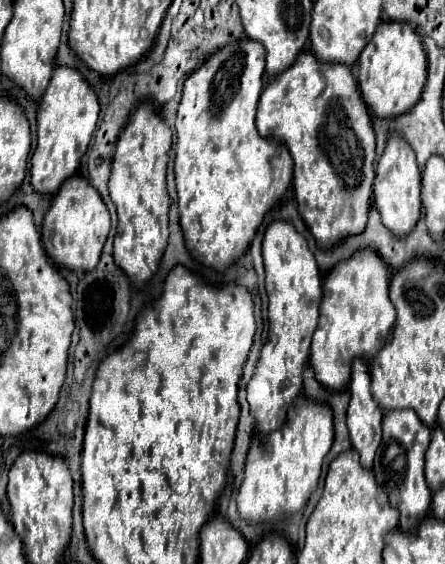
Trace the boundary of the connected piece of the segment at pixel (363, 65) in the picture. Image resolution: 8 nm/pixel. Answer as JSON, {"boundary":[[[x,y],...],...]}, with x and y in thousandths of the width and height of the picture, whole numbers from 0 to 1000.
{"boundary":[[[858,37],[804,105],[804,151],[840,207],[885,211],[912,200],[948,168],[957,147],[957,94],[939,59],[903,37]]]}

